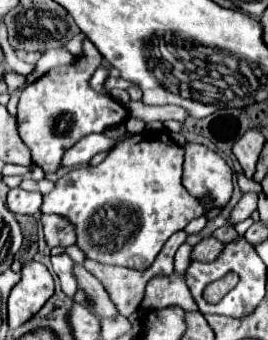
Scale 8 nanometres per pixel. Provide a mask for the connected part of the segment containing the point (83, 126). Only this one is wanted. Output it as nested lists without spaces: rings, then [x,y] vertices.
[[[83,40],[81,56],[77,56],[73,64],[51,68],[35,84],[27,86],[19,98],[19,136],[31,150],[33,164],[41,166],[45,174],[57,172],[61,168],[63,154],[83,136],[119,126],[129,116],[123,104],[89,86],[89,80],[101,66],[101,60],[103,56],[99,50],[89,40]]]

